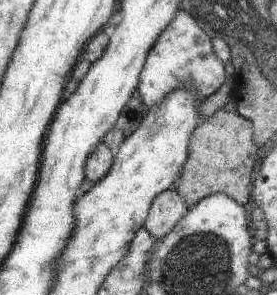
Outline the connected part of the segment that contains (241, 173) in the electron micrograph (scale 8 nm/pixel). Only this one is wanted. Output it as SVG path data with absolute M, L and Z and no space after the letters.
M218 110L201 121L192 132L181 180L177 190L184 196L189 209L203 197L215 192L225 193L241 206L245 206L251 194L251 172L255 166L258 146L253 140L252 124L237 112Z

